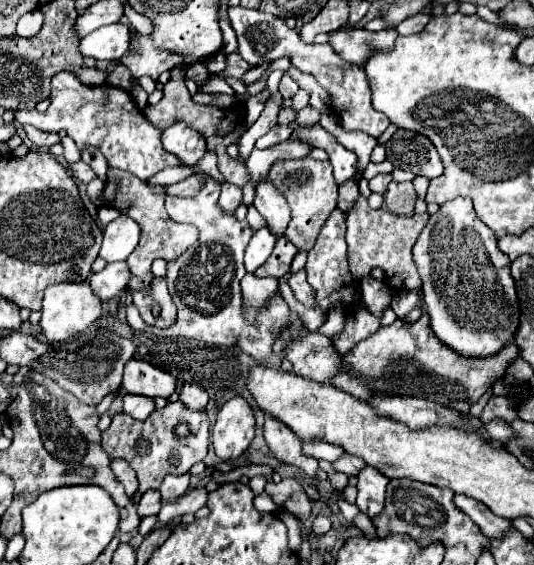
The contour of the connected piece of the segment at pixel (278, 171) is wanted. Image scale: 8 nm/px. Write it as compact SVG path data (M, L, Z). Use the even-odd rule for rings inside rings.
M301 158L295 162L277 162L269 176L275 186L279 186L279 192L287 198L291 208L291 222L285 230L285 238L293 242L299 250L311 250L311 246L317 240L317 234L323 226L323 222L329 218L331 210L337 206L337 184L333 178L333 170L329 162L313 160L313 158Z

